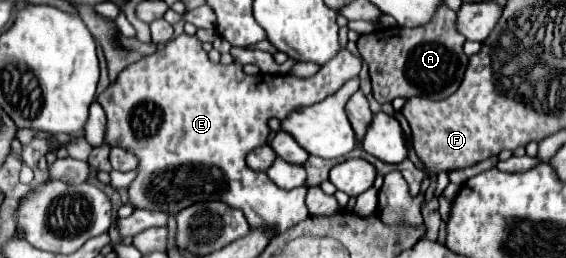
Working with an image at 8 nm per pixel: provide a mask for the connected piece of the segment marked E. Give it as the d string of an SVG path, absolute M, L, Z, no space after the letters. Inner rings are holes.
M182 34L170 40L164 48L158 48L154 54L124 68L118 74L116 82L98 96L98 102L108 116L104 144L120 146L138 158L138 174L128 186L128 202L140 210L160 210L176 214L196 202L218 200L242 210L252 228L268 224L276 226L276 234L282 234L296 222L302 222L310 216L304 204L306 186L294 190L278 188L266 172L254 172L252 168L248 168L246 154L268 142L270 130L266 122L270 116L282 120L298 106L310 106L332 96L348 78L358 76L360 66L362 60L342 48L340 54L336 54L310 78L298 78L294 74L248 76L236 62L230 66L212 64L196 36Z

